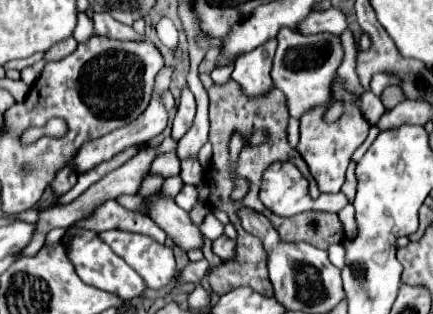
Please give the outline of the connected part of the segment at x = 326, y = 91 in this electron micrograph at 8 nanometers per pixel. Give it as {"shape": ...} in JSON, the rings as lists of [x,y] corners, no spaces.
{"shape":[[[280,28],[278,32],[278,50],[272,64],[272,82],[278,90],[284,92],[290,116],[300,118],[306,110],[326,104],[330,98],[330,82],[342,62],[340,36],[328,32],[302,36],[290,28]]]}

